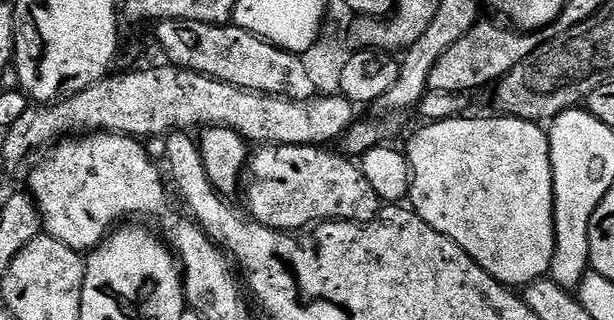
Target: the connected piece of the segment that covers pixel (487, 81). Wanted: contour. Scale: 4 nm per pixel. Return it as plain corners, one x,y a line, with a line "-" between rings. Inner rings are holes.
480,21
473,29
469,29
469,33
465,33
465,37
461,37
461,41
457,41
457,45
449,45
433,69
429,69
428,91
462,96
463,91
475,91
478,87
490,88
504,79
516,65
525,61
529,53
539,48
541,39
538,34
503,27

